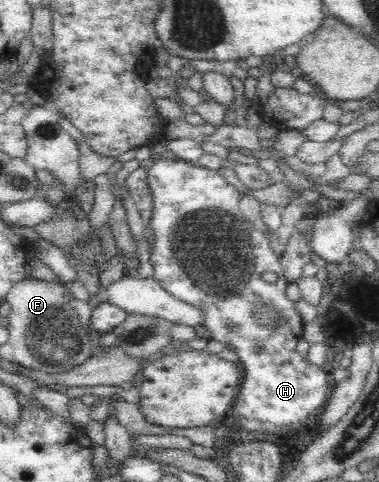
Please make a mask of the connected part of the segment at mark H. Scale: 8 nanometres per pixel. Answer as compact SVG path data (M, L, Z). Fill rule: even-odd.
M165 157L149 168L148 182L152 195L152 218L148 231L155 237L150 257L154 279L171 296L203 309L203 325L213 332L212 340L223 342L227 348L235 348L239 356L242 381L231 404L231 415L239 418L236 429L243 429L242 419L260 420L275 431L288 431L317 419L331 393L332 384L327 381L327 373L322 367L310 363L295 350L297 342L303 337L304 321L294 303L285 297L288 280L280 255L271 250L266 236L251 225L239 209L242 193L215 170ZM263 272L275 272L277 280L265 282ZM259 308L278 312L276 322L273 325L261 325L257 319Z

